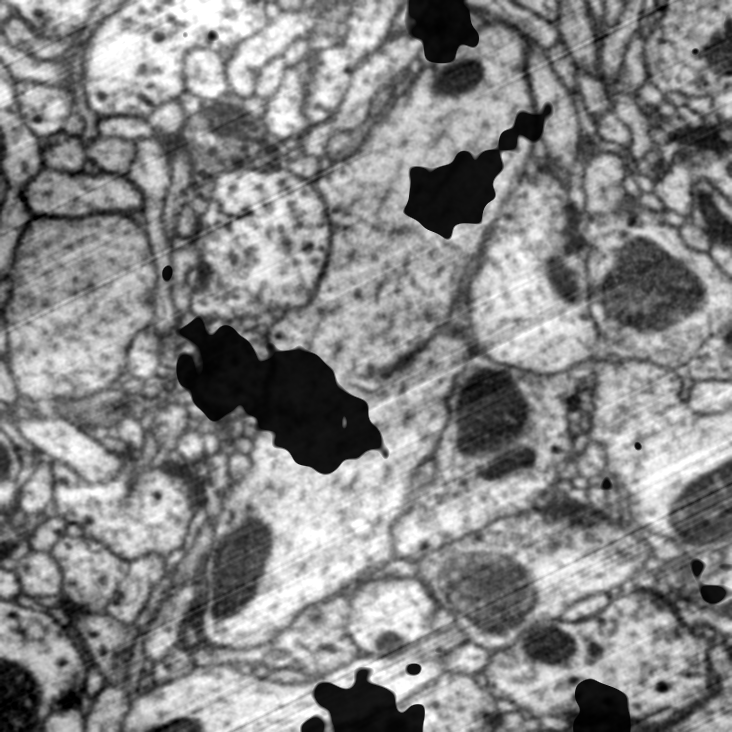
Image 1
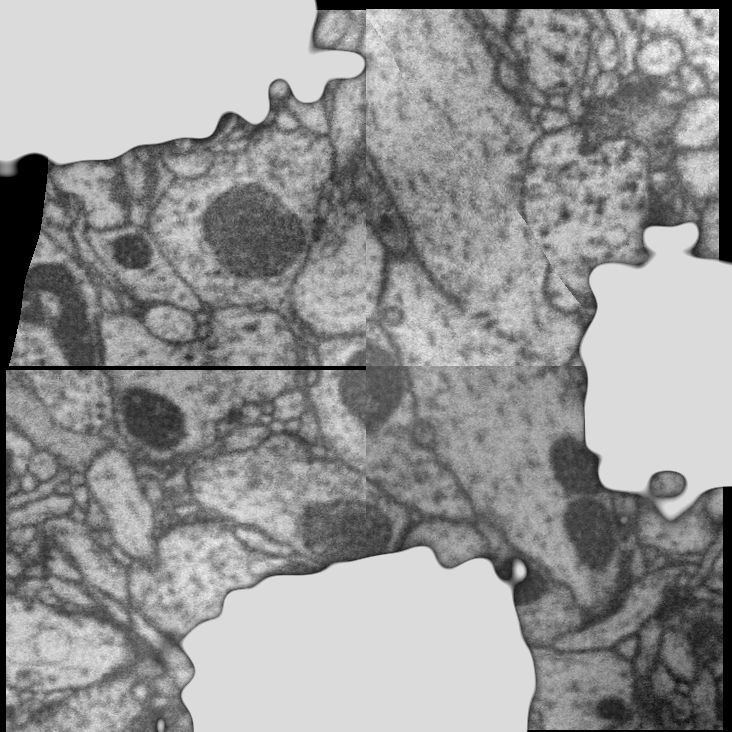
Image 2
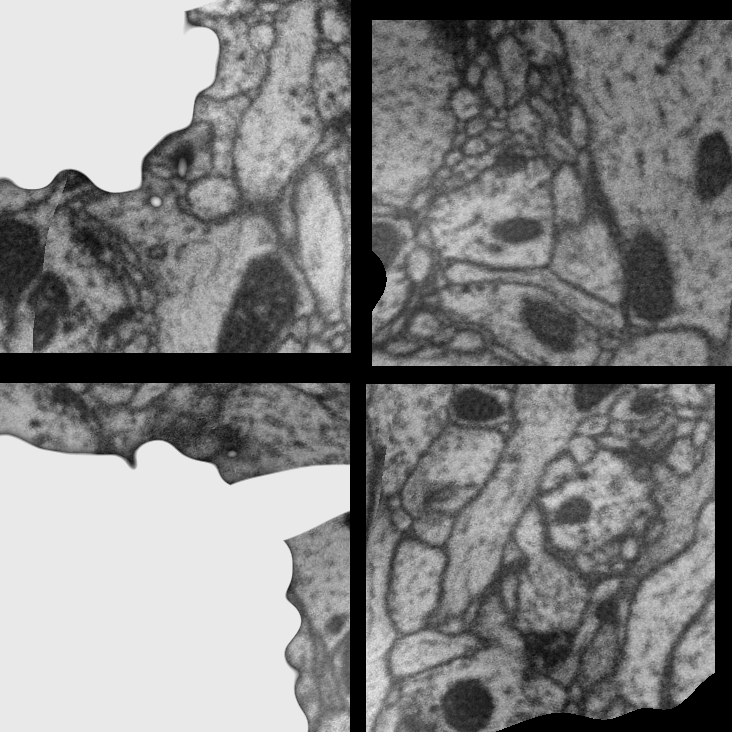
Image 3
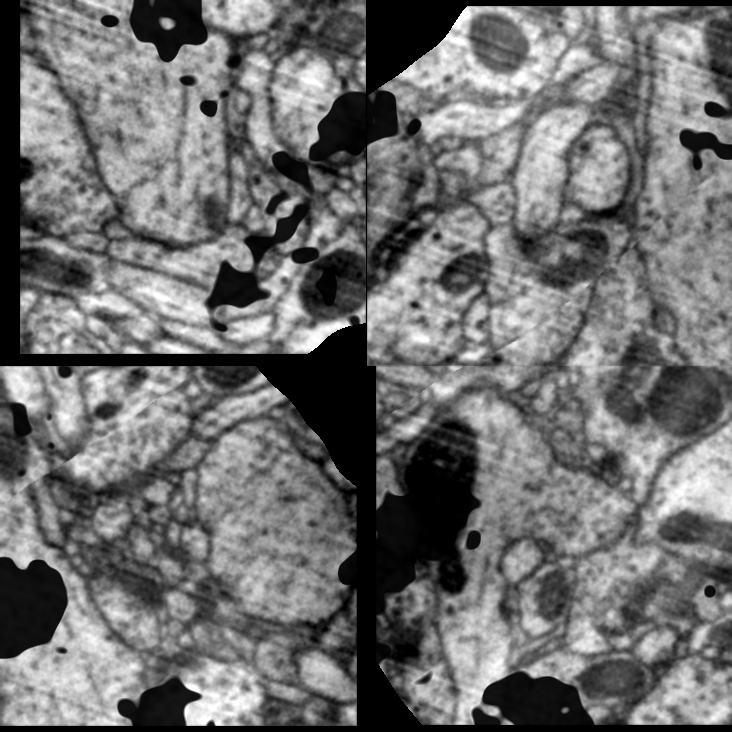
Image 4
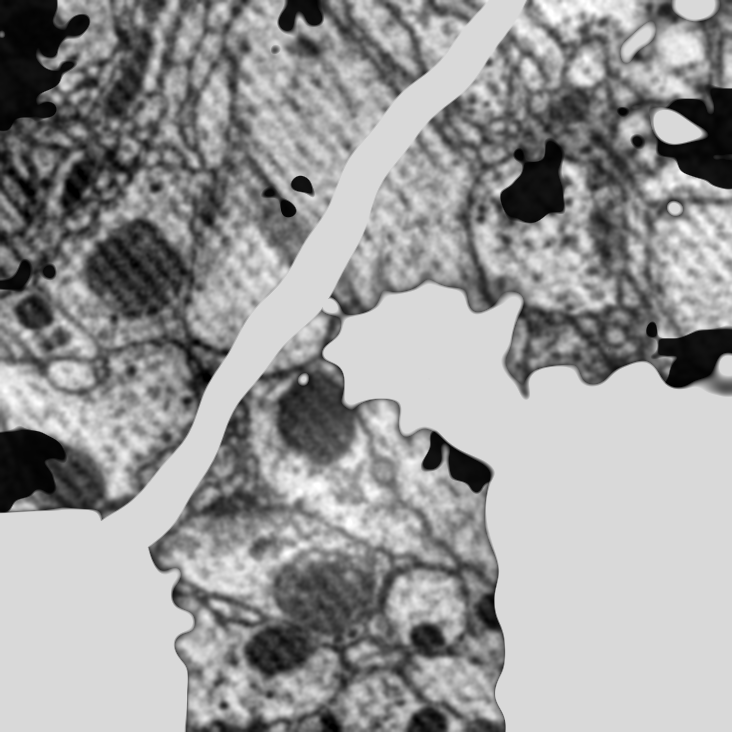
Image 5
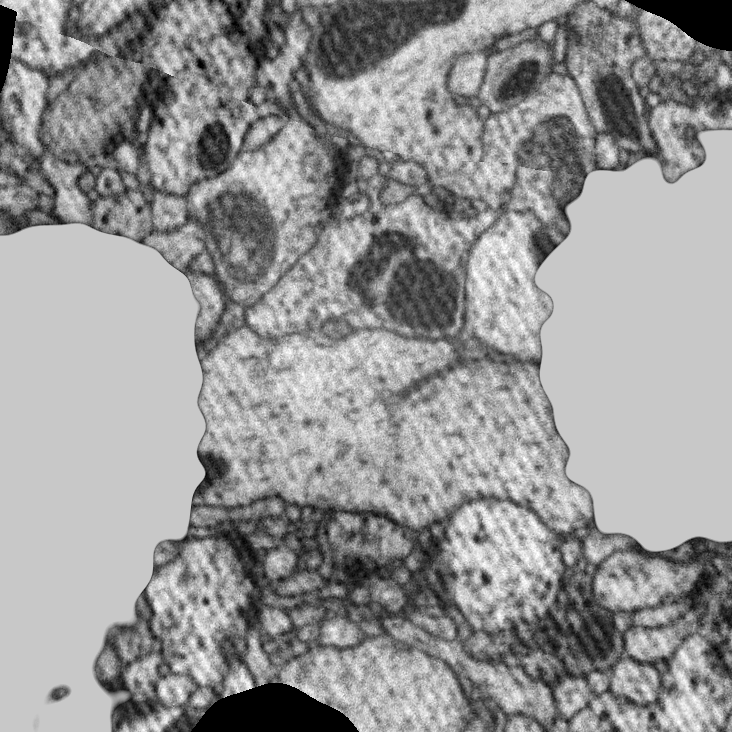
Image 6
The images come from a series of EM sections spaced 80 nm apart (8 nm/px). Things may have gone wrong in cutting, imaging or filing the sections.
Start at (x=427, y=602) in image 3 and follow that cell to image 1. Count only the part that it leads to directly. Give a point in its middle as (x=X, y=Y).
(x=387, y=616)

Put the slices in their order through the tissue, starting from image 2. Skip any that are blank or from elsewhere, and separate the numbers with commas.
2, 5, 1, 6, 4, 3

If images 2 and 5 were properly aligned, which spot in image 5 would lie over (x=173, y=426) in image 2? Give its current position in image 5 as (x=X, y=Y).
(x=85, y=476)

